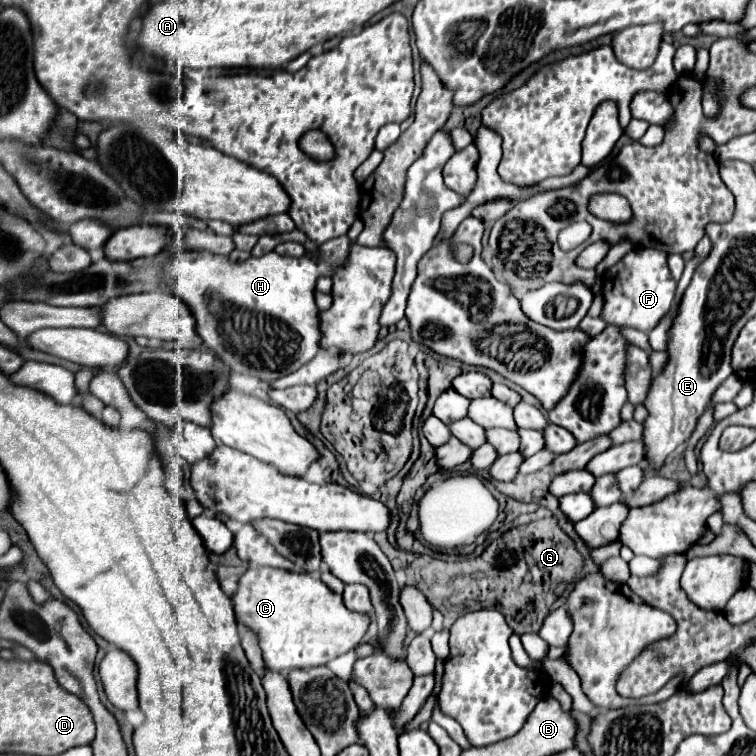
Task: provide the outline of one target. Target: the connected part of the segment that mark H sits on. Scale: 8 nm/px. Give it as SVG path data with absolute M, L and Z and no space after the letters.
M340 236L318 246L318 260L312 256L292 258L280 256L278 252L268 252L260 258L250 256L246 262L232 264L228 256L208 256L208 252L180 252L176 260L168 266L170 292L178 298L184 298L184 304L192 308L196 316L198 336L210 350L216 350L222 356L222 362L230 366L232 372L250 374L262 382L274 382L286 374L296 372L300 366L310 362L320 350L320 342L324 338L320 328L320 310L314 300L316 282L322 276L334 276L338 268L342 268L350 258L350 240L348 236Z

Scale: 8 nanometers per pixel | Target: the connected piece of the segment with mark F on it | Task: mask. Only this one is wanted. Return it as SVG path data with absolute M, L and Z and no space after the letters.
M634 248L624 256L622 262L610 268L608 284L604 284L604 310L602 318L614 326L632 326L642 332L650 332L670 310L674 304L676 282L672 280L666 254L656 248Z

